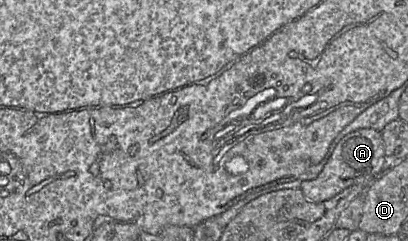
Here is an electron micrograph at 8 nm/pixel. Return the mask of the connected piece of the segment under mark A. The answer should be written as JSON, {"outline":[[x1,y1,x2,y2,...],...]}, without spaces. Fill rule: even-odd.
{"outline":[[358,129,340,140,320,174,315,179,302,182,300,190,306,200,322,203,352,185,374,181,386,169,387,158,381,133,373,129]]}

